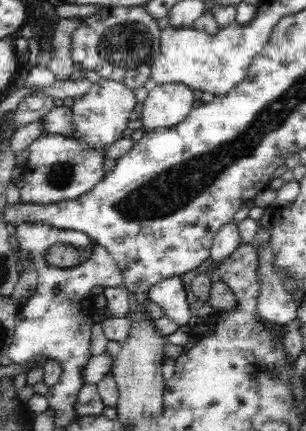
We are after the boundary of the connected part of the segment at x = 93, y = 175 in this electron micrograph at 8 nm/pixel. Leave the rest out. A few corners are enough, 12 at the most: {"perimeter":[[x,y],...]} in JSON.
{"perimeter":[[104,79],[74,99],[73,136],[29,145],[20,202],[75,200],[136,102]]}

